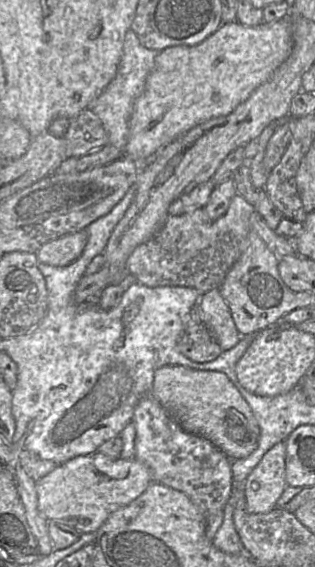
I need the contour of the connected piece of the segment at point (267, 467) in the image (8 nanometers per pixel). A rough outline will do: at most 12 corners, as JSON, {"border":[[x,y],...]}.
{"border":[[286,442],[245,480],[250,513],[271,511],[286,486]]}

